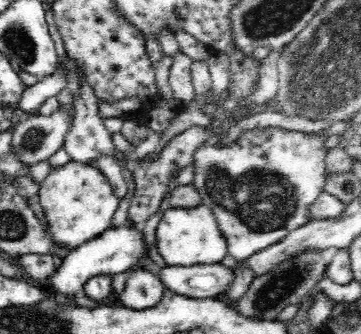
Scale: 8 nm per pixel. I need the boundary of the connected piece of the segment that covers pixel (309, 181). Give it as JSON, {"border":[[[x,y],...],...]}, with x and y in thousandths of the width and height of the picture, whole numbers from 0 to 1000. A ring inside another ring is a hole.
{"border":[[[737,380],[723,386],[687,386],[676,401],[654,416],[640,434],[609,440],[604,434],[560,434],[548,440],[535,461],[535,503],[537,527],[532,551],[546,563],[560,596],[560,614],[587,626],[604,683],[615,692],[615,707],[626,716],[629,760],[645,766],[659,781],[684,778],[701,760],[731,749],[740,737],[776,725],[801,695],[817,683],[848,671],[848,665],[867,659],[859,650],[856,617],[900,572],[906,497],[900,494],[900,467],[906,464],[906,443],[900,440],[903,410],[886,401],[839,398],[834,392],[801,392],[781,380]]]}

